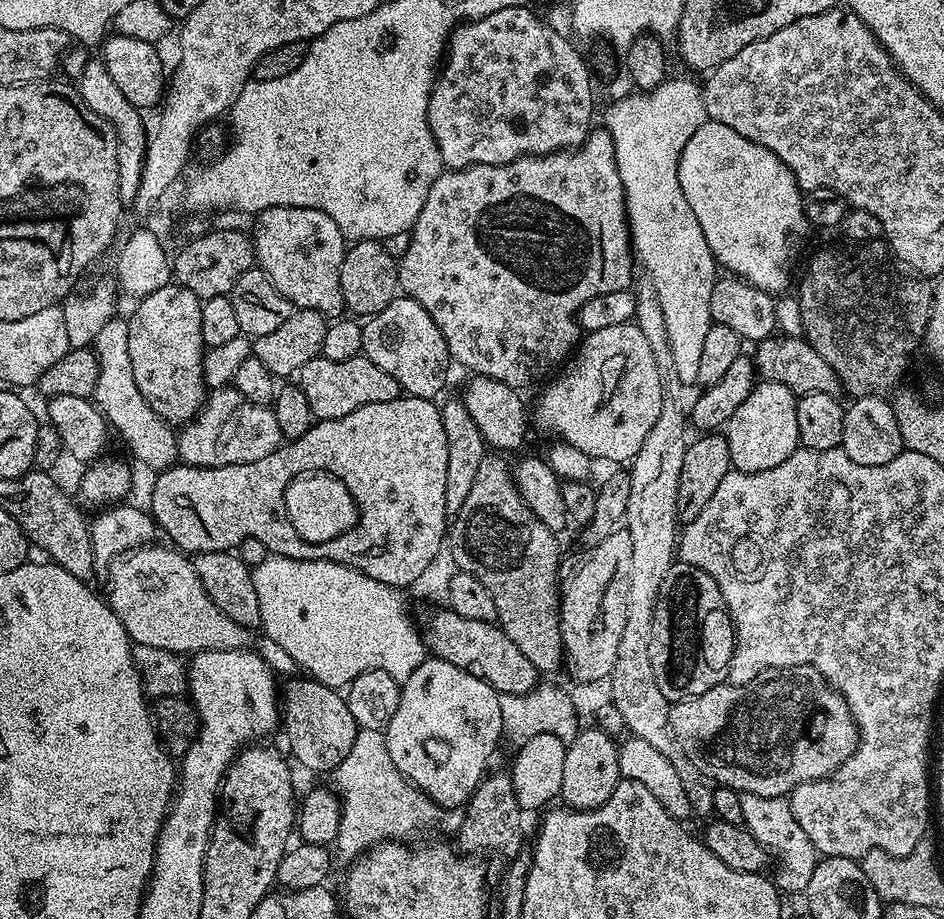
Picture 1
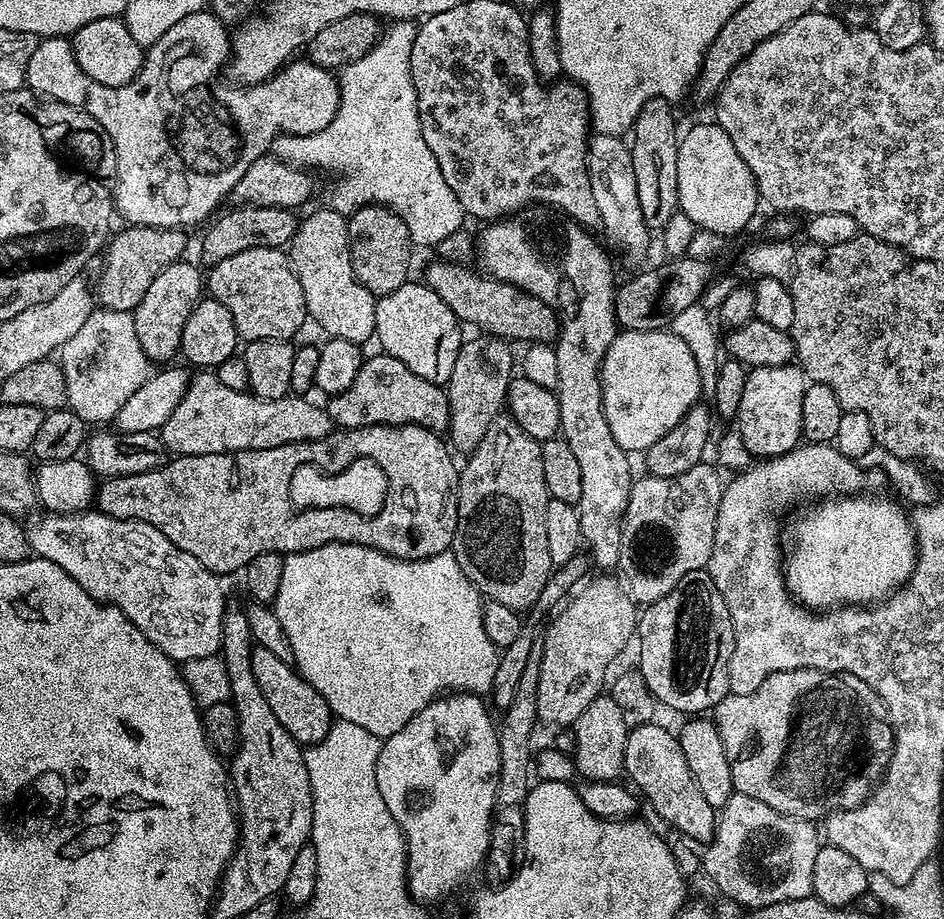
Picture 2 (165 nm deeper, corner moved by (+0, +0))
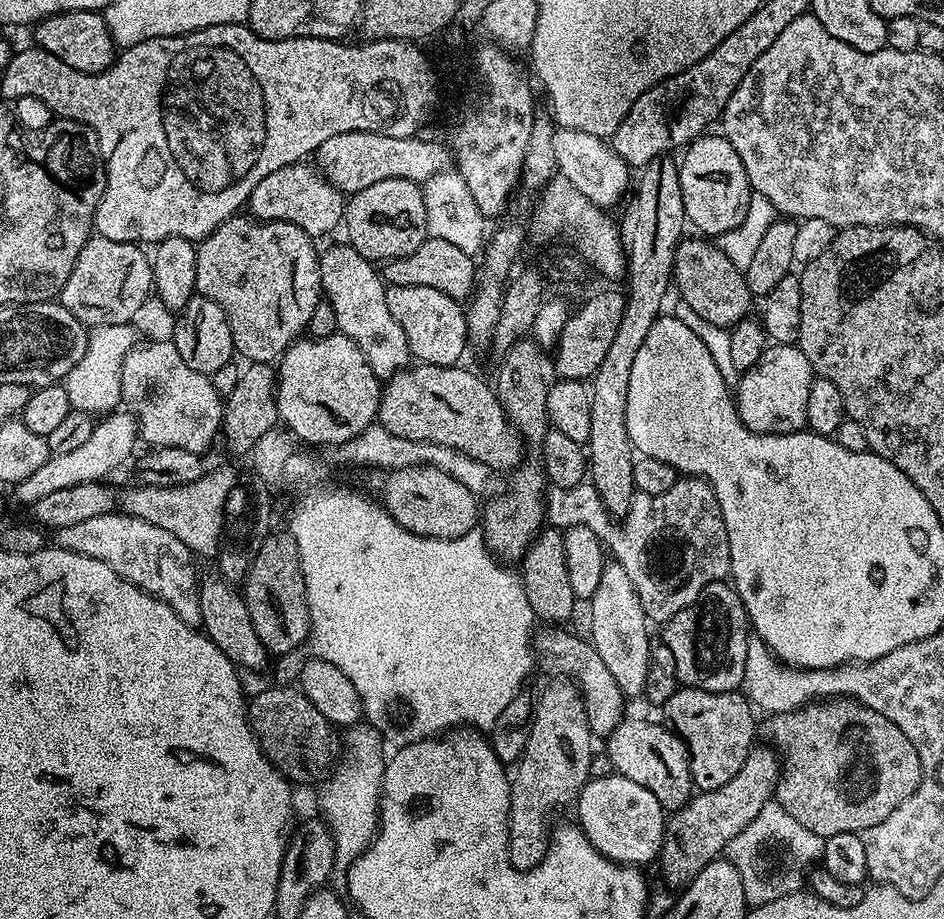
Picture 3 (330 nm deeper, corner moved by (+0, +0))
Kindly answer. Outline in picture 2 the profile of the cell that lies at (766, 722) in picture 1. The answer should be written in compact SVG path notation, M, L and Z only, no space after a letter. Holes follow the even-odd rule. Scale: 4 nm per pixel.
M795 668L775 672L766 677L750 694L724 696L722 702L718 702L714 709L714 723L722 738L726 758L730 762L730 774L734 778L736 791L750 794L750 798L758 798L758 802L766 802L766 806L787 816L799 816L801 820L816 822L827 817L830 812L843 812L845 808L857 808L859 804L865 803L872 795L878 778L883 777L888 763L892 760L892 727L886 719L881 701L870 691L866 682L851 674L823 672L817 668Z

